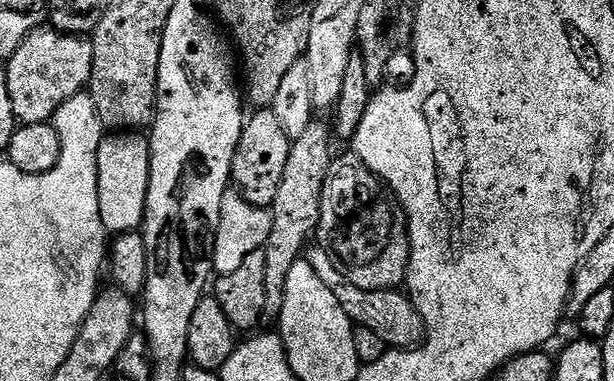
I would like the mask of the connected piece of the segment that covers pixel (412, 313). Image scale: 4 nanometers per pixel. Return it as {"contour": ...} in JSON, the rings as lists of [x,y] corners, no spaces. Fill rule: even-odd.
{"contour":[[[324,246],[316,247],[310,247],[307,252],[311,270],[315,270],[315,274],[319,274],[319,279],[330,288],[331,294],[335,294],[335,298],[339,298],[339,306],[343,306],[343,310],[356,327],[375,330],[375,334],[379,334],[379,338],[383,338],[386,346],[393,350],[411,348],[424,341],[425,323],[404,291],[388,288],[363,290],[359,286],[355,286],[355,282],[348,280],[339,271],[328,248]]]}

